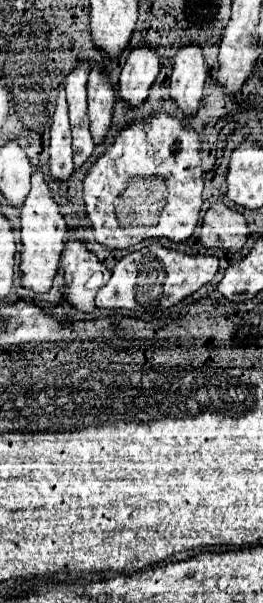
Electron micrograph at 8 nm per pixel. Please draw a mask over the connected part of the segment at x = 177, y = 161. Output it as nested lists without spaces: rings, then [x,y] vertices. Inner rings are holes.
[[[156,110],[150,116],[120,128],[114,144],[94,160],[82,180],[86,212],[96,230],[94,240],[106,248],[130,248],[144,238],[152,238],[152,230],[158,230],[158,220],[162,220],[162,208],[166,208],[166,238],[174,242],[190,238],[202,206],[204,180],[200,164],[200,136],[196,130],[188,128],[184,118],[174,118],[166,110]]]

